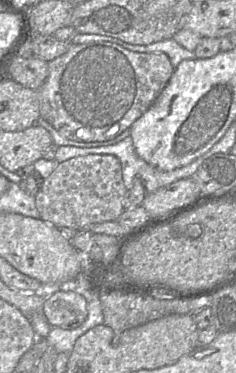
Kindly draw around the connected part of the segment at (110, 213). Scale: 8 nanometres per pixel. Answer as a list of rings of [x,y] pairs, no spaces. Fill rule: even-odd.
[[[92,154],[60,162],[35,195],[40,219],[55,227],[89,230],[95,223],[117,220],[124,211],[126,187],[122,167],[113,155]]]

